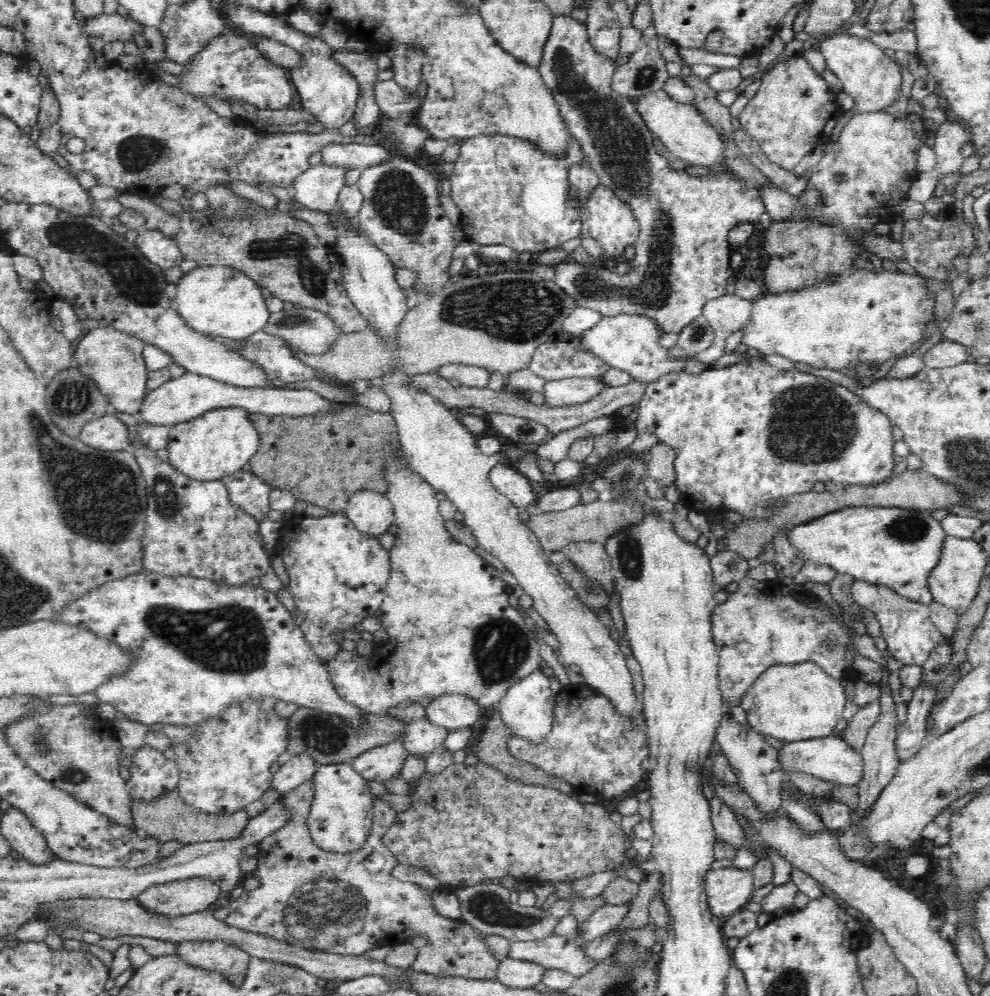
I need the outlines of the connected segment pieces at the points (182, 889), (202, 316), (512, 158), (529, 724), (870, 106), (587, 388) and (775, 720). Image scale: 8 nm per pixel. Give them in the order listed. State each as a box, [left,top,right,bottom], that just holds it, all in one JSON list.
[[137,877,222,918],[172,265,271,340],[448,135,581,253],[496,671,555,744],[819,33,902,114],[544,378,606,407],[740,661,846,743]]

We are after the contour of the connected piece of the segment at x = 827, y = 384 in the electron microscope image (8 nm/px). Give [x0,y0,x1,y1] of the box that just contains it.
[635,357,895,518]

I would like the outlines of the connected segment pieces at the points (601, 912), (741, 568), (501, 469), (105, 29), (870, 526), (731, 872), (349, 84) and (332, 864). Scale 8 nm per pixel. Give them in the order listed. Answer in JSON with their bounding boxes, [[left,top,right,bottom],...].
[[580,902,632,943],[709,549,748,592],[489,462,537,510],[80,13,145,42],[789,507,948,605],[706,866,754,920],[220,3,360,130],[224,779,499,980]]

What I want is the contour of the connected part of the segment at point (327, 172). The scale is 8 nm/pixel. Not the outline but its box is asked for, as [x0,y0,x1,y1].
[293,162,348,213]

